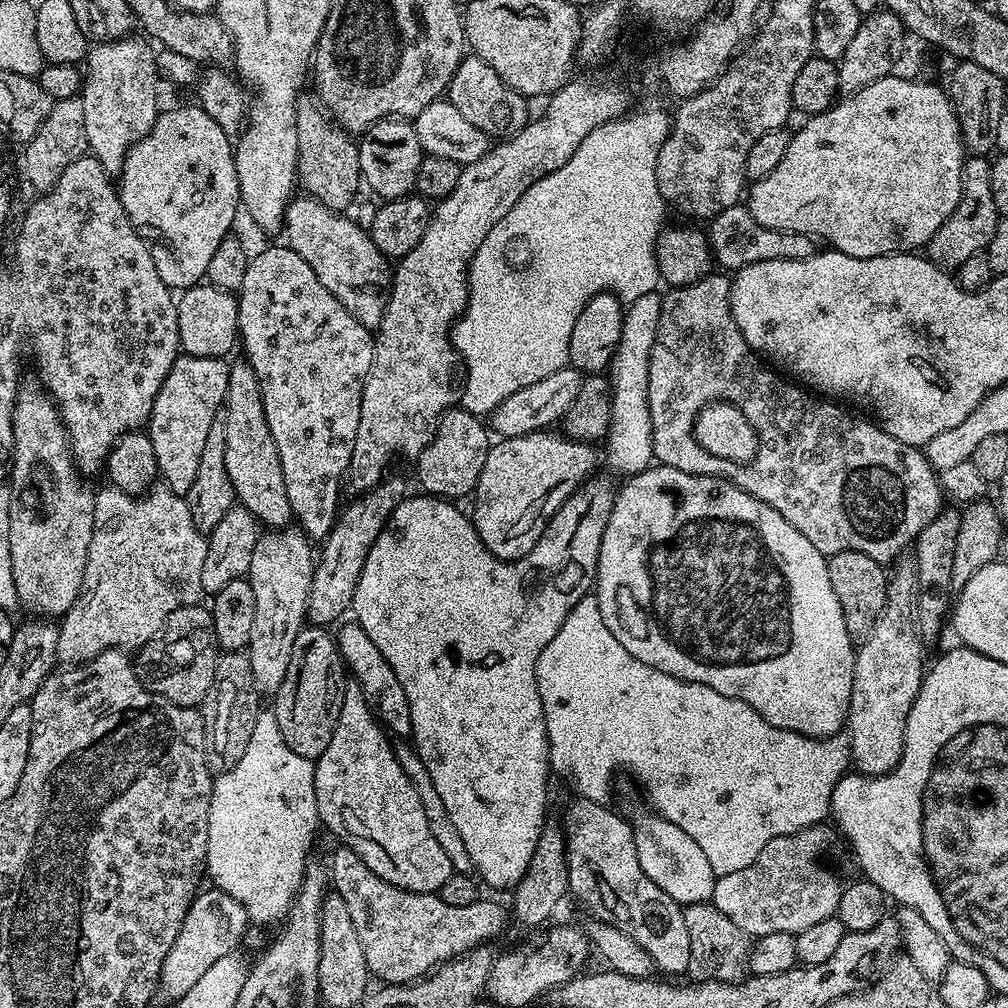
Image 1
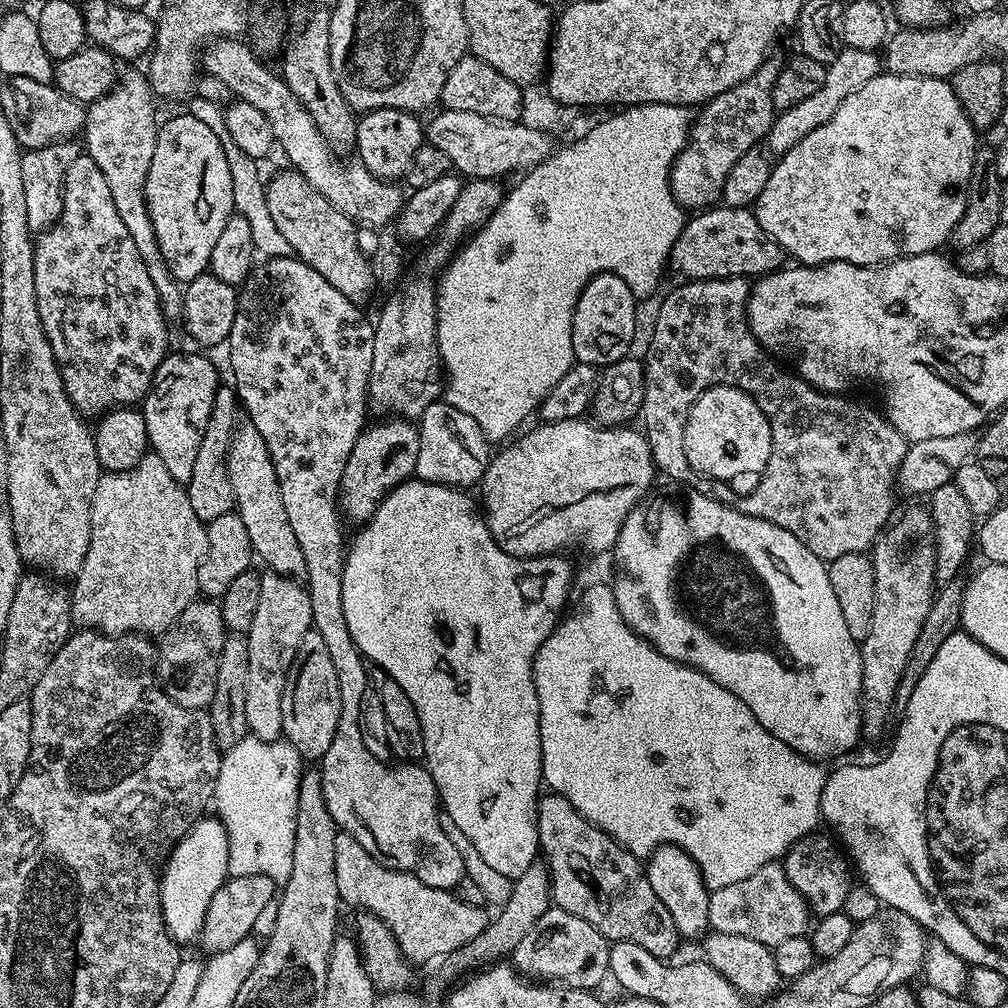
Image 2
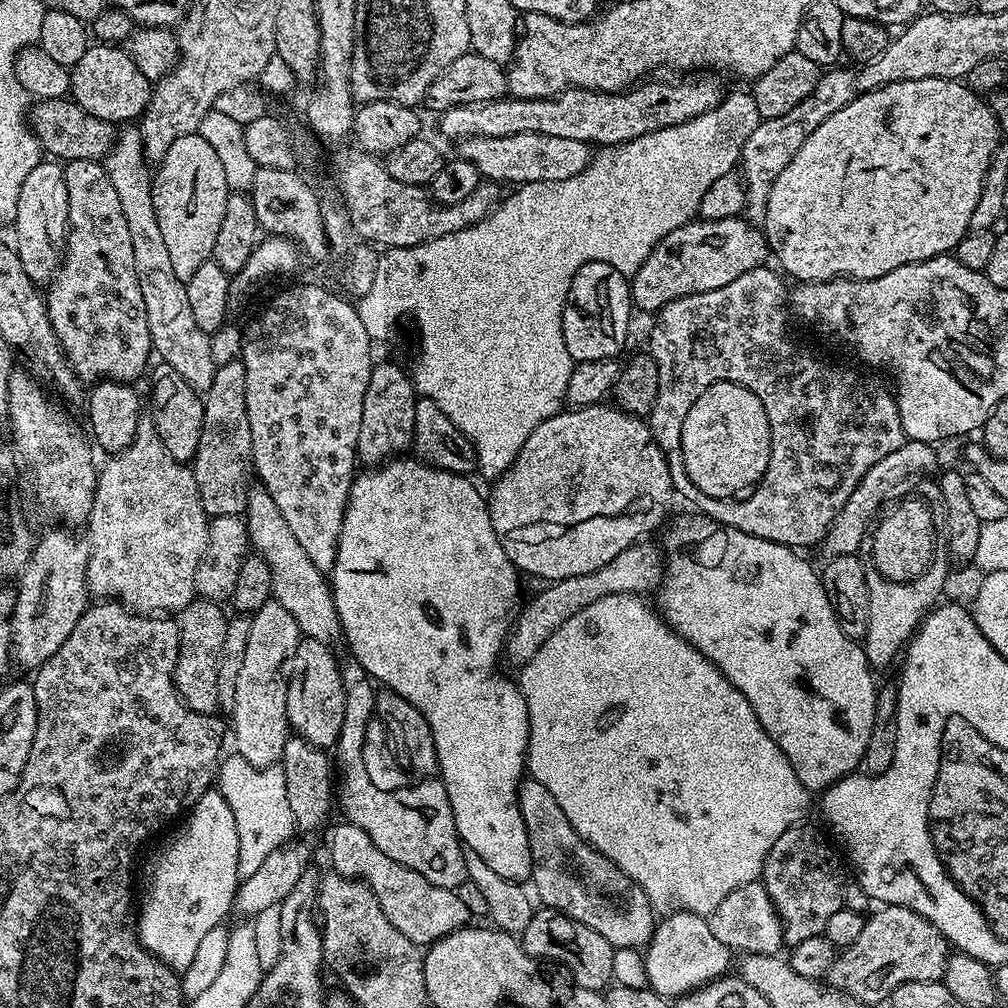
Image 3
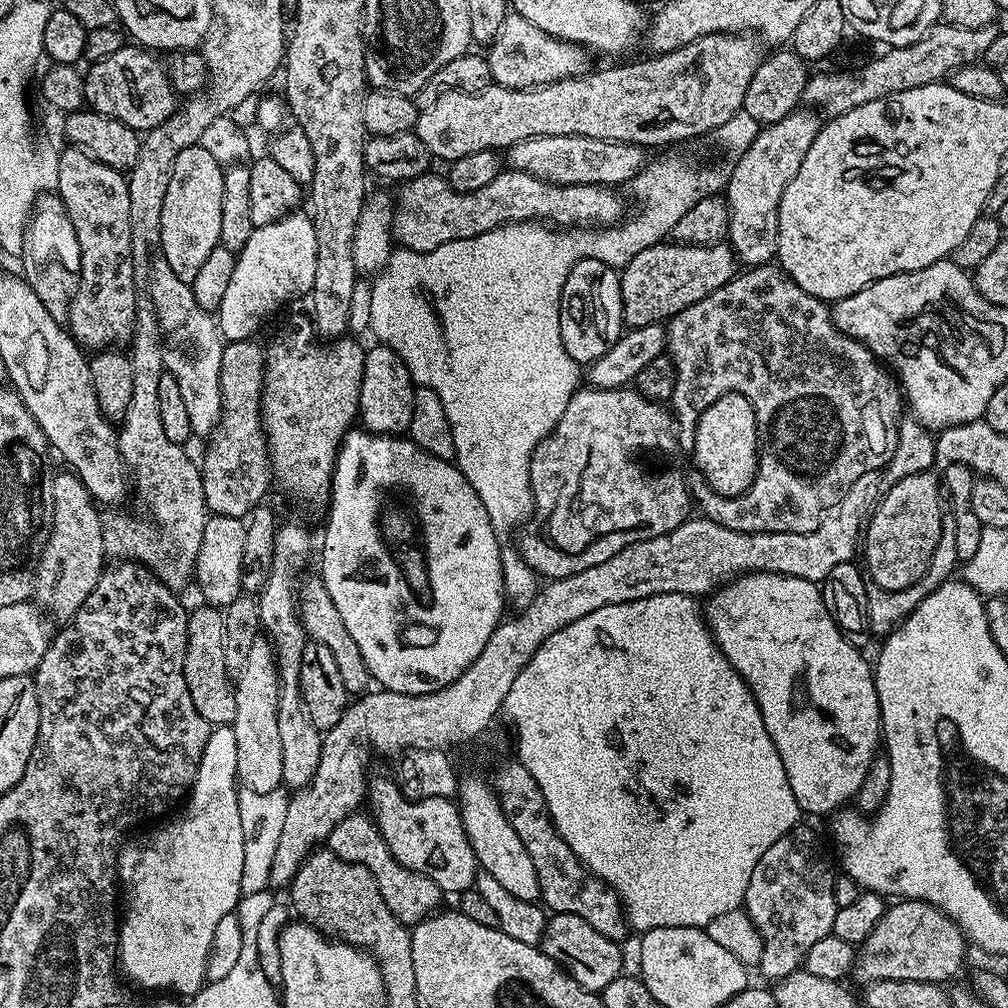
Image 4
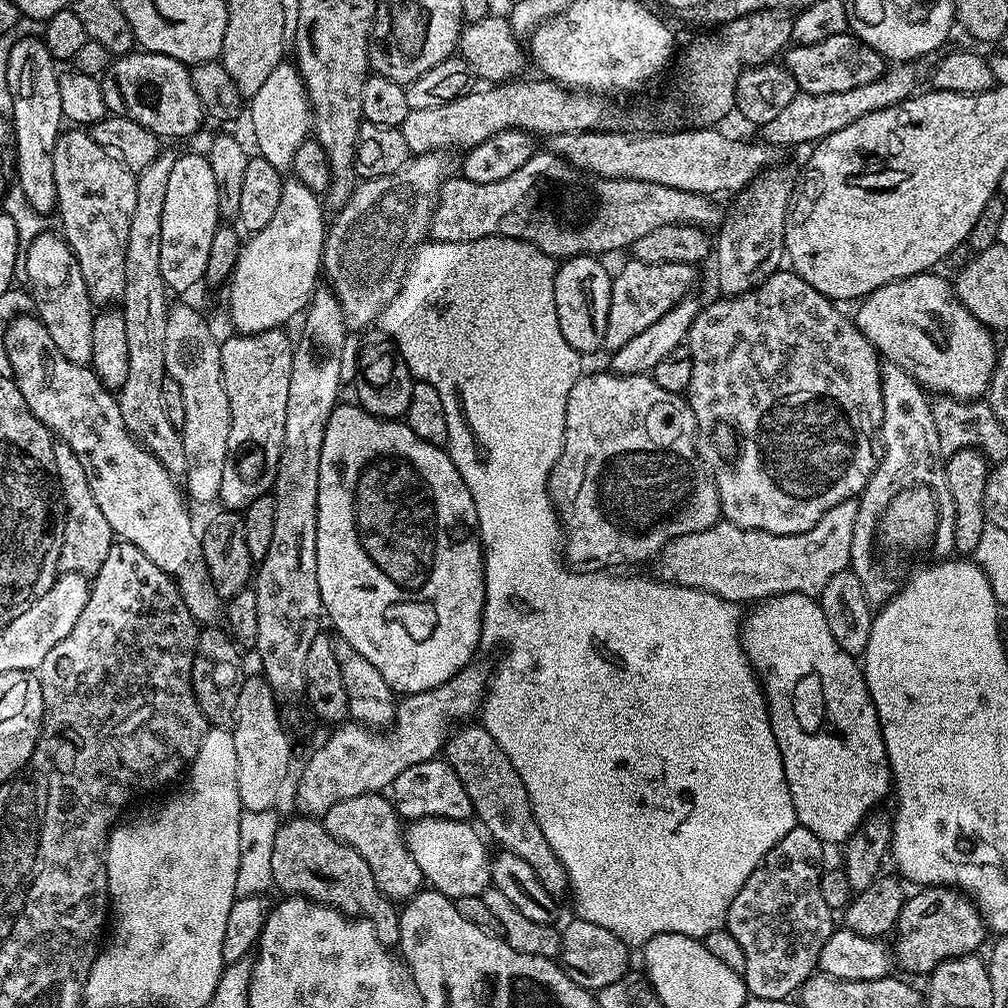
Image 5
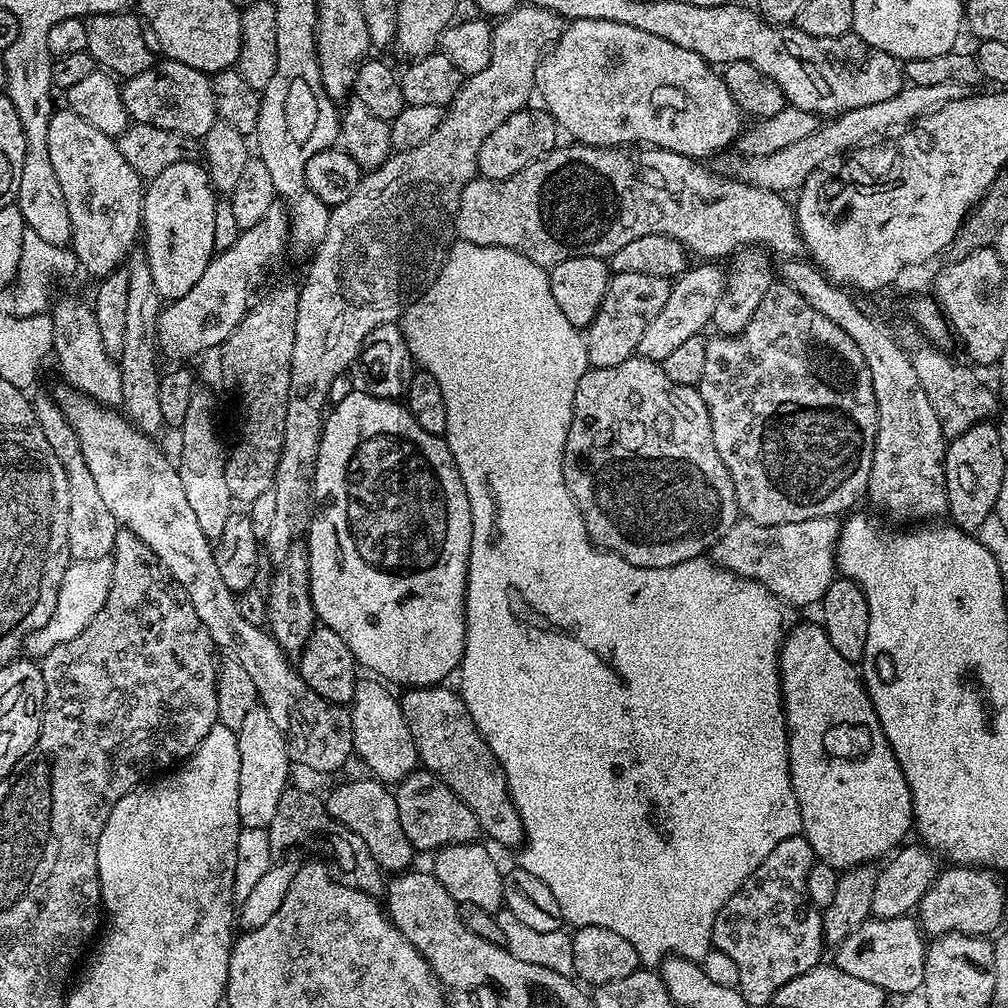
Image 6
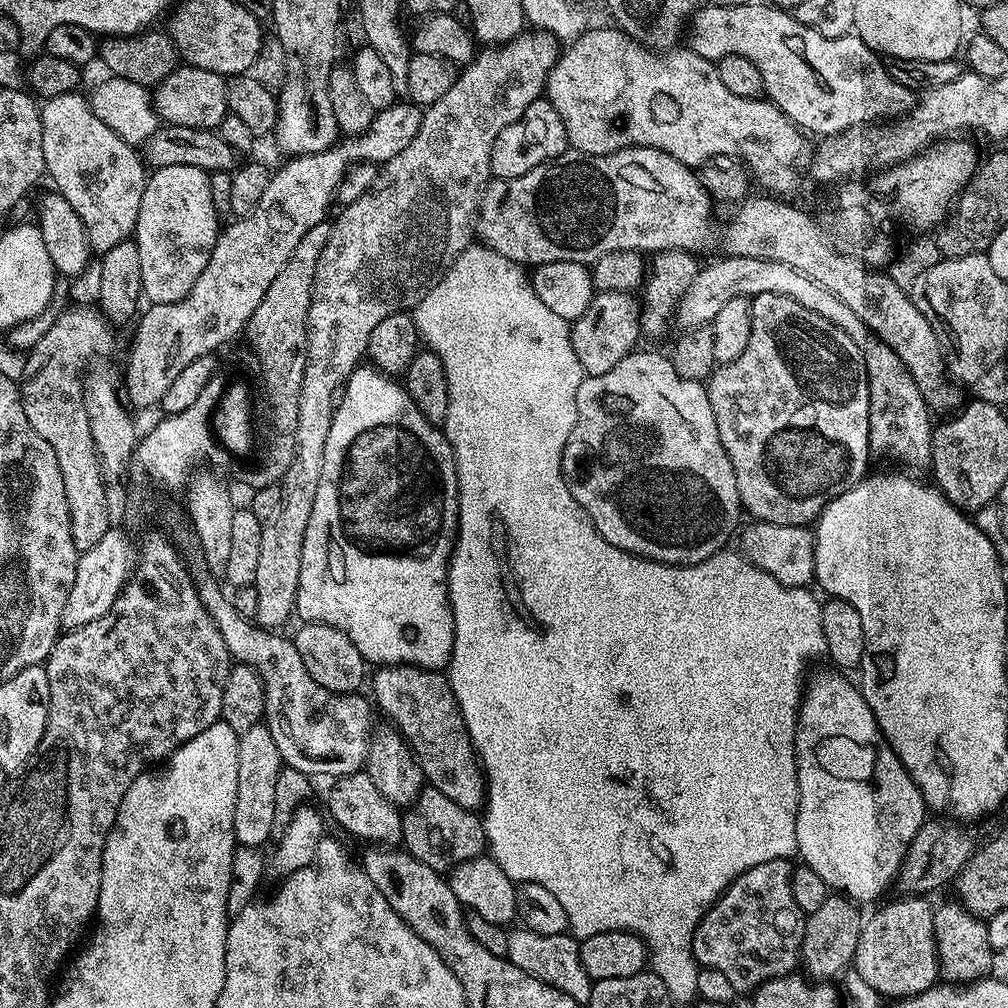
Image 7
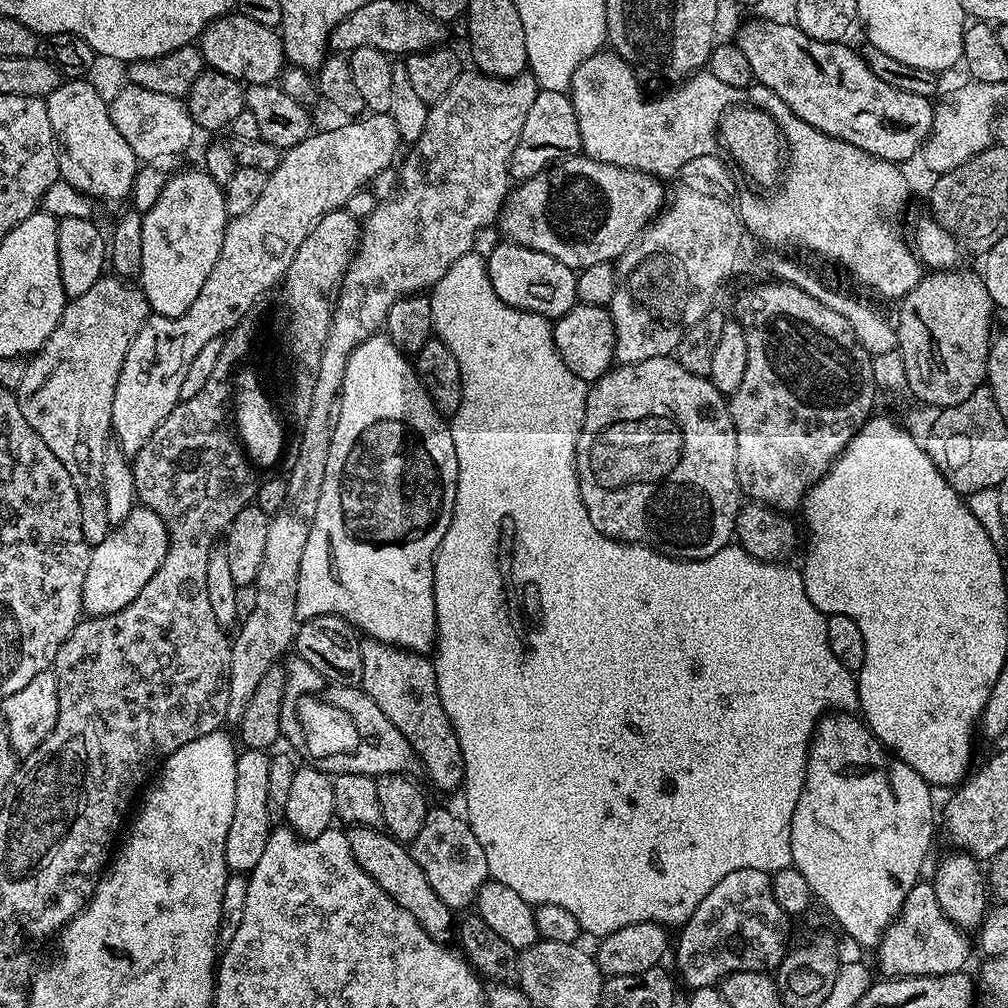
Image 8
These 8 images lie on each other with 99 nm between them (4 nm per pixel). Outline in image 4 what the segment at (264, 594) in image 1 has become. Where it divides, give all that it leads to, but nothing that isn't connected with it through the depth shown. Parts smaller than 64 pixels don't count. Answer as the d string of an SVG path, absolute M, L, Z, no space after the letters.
M258 638L250 646L246 666L235 673L234 738L238 741L238 780L250 790L266 793L282 784L282 745L278 735L278 696L280 671L276 668L276 655L267 639Z

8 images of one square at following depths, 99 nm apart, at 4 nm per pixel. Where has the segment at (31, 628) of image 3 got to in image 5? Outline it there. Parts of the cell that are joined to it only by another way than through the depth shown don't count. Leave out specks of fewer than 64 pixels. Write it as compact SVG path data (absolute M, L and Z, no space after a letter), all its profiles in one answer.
M61 442L54 443L54 466L58 470L60 497L64 500L65 511L59 571L61 573L78 572L81 576L91 578L100 569L102 562L106 562L106 554L110 554L110 546L114 543L110 522L106 522L106 517L102 515L102 509L98 507L98 502L90 491L90 482L86 482L86 469L83 468L82 462L78 462L78 454L74 454L70 446Z

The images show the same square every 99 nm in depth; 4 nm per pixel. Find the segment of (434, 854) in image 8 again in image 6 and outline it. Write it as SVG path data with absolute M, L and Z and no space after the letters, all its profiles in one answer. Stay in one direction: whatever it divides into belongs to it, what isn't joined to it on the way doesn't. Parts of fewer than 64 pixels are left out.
M412 772L395 785L394 795L402 830L413 849L420 851L421 848L422 851L431 853L447 844L467 844L481 835L482 829L478 818L474 818L474 810L463 804L450 790L450 786L446 786L446 782L442 782L435 772Z

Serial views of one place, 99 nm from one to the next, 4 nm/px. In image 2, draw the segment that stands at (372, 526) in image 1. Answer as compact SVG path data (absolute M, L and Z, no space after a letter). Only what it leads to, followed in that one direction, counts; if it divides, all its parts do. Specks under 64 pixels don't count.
M380 418L377 424L369 423L360 433L350 458L346 458L346 470L342 470L340 483L340 514L345 521L355 526L367 524L388 495L398 485L413 479L418 466L418 442L420 434L413 421L403 418Z

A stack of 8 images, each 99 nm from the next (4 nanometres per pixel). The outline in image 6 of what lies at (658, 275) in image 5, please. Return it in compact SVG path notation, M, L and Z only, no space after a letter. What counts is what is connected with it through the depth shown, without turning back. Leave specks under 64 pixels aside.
M615 273L609 279L598 314L586 329L584 345L589 365L594 368L618 366L618 362L626 362L637 355L636 347L638 342L642 342L642 333L646 331L646 326L650 326L650 322L654 322L654 314L666 306L666 298L670 298L671 289L669 281L650 278L650 274Z

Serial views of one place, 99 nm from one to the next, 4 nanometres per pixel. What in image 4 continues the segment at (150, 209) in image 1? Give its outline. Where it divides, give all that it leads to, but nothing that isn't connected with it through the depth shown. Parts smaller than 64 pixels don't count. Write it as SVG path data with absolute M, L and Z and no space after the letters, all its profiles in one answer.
M199 144L190 146L174 158L166 202L162 202L162 230L159 251L182 282L192 284L198 269L206 263L210 250L220 243L222 234L222 182L224 168L209 151Z

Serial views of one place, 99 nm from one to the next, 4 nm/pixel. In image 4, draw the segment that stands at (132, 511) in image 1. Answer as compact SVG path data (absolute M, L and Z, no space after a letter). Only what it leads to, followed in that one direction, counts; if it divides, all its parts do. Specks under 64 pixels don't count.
M140 294L136 298L136 321L132 327L130 341L130 359L134 370L134 390L130 390L130 406L126 406L126 414L118 428L120 454L124 457L127 471L131 479L140 487L144 500L148 503L148 512L152 515L152 524L148 520L139 520L136 516L127 516L124 510L116 510L113 516L105 515L104 551L109 557L123 558L135 562L148 571L153 572L165 586L173 590L181 590L193 579L198 558L198 546L202 546L202 530L210 515L204 491L202 490L201 465L196 464L183 451L181 445L170 442L166 438L166 429L162 427L162 414L158 414L158 378L162 378L164 370L164 341L160 338L160 327L156 322L156 311L147 295Z

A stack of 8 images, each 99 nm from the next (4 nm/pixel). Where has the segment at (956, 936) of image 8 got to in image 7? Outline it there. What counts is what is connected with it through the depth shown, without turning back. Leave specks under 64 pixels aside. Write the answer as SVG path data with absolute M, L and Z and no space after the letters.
M905 895L904 900L892 900L885 908L880 908L872 917L863 921L856 947L854 970L867 982L874 986L874 990L882 998L903 998L916 996L922 990L931 988L940 976L940 959L936 953L936 939L934 938L933 905L927 904L924 896Z

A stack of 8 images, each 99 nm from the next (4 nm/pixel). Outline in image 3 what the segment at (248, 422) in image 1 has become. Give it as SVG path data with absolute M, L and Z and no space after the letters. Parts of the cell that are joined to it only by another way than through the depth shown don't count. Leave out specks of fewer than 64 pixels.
M262 486L249 487L242 519L248 528L251 551L261 556L266 566L270 566L272 599L290 610L294 622L298 622L301 637L329 646L341 643L344 628L340 625L336 603L325 573L320 572L314 562L310 562L306 550L302 550L302 545L298 538L294 538L286 518L279 512L274 498L270 498L270 494Z

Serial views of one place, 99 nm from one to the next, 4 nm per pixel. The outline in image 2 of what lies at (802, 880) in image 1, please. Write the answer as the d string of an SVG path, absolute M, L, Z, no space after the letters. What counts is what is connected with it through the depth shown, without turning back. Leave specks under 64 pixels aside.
M776 862L762 866L762 870L754 870L754 874L750 874L750 878L742 878L742 882L733 882L731 886L715 889L708 901L708 927L712 932L742 935L774 946L778 942L786 942L786 938L805 935L810 928L810 909L807 902L802 894L798 894L798 890L794 890L783 867Z

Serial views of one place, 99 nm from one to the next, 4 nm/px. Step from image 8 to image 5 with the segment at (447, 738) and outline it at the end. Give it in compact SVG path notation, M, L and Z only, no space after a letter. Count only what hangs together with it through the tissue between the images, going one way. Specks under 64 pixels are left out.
M468 722L457 727L449 735L448 743L444 745L443 755L454 770L454 774L458 774L466 794L470 794L472 811L475 819L477 821L480 819L484 823L483 831L489 837L492 835L500 843L499 847L503 851L512 852L518 858L522 858L522 862L530 862L530 870L538 874L542 886L546 886L551 896L563 897L563 892L565 895L569 891L566 870L554 854L554 850L550 850L534 818L532 804L528 800L526 786L518 770L514 770L510 758L506 758L506 754L485 730L483 723Z

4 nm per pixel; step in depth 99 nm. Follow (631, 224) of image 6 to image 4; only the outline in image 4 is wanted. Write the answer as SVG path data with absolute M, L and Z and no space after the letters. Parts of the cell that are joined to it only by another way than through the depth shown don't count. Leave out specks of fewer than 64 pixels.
M502 170L489 182L487 186L481 186L473 192L459 192L448 184L443 175L432 176L425 174L415 176L403 185L404 188L404 212L395 213L392 224L392 235L395 243L402 248L409 248L415 252L429 252L438 250L451 240L462 238L474 238L478 234L493 232L494 229L504 224L513 224L523 220L537 220L547 222L561 229L575 228L577 226L615 226L625 219L624 200L619 196L617 189L612 186L598 184L551 184L545 180L539 180L528 172L515 170Z

